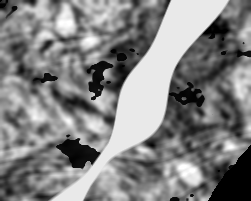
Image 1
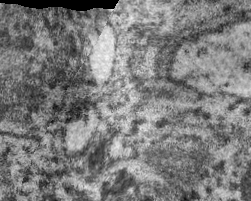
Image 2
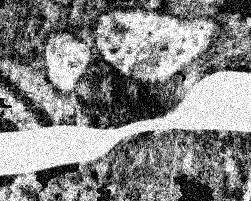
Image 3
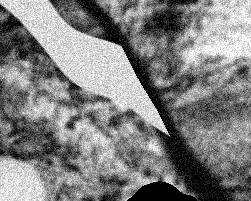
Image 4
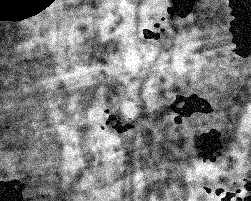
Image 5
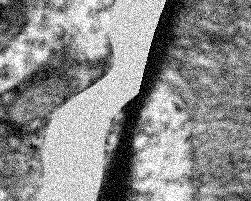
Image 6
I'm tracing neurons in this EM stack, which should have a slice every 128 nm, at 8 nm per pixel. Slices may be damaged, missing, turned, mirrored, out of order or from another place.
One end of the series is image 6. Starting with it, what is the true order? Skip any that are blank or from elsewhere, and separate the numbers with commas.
6, 5, 1, 2, 4, 3

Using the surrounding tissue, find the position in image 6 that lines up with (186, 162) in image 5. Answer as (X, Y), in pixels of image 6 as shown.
(89, 30)

